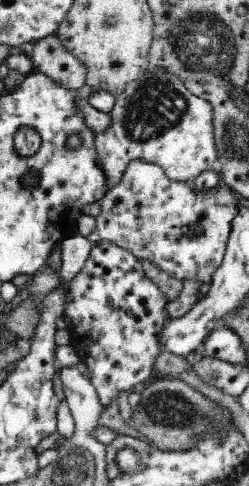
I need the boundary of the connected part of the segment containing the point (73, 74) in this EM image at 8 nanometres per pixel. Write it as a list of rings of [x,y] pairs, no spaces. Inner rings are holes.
[[[54,34],[38,39],[27,49],[34,67],[60,86],[78,89],[87,84],[90,67],[68,52]]]

